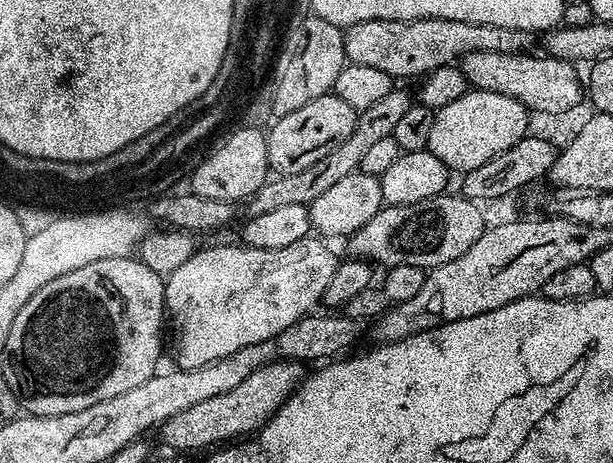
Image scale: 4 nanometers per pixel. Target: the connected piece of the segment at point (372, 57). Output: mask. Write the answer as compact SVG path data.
M417 18L401 22L400 20L364 20L360 24L352 24L344 30L344 52L349 64L364 64L368 68L376 68L379 72L388 72L395 80L401 78L421 79L441 66L455 65L464 56L472 52L508 52L521 54L535 49L535 31L520 28L496 28L492 24L468 24L464 20L440 20L439 18Z

